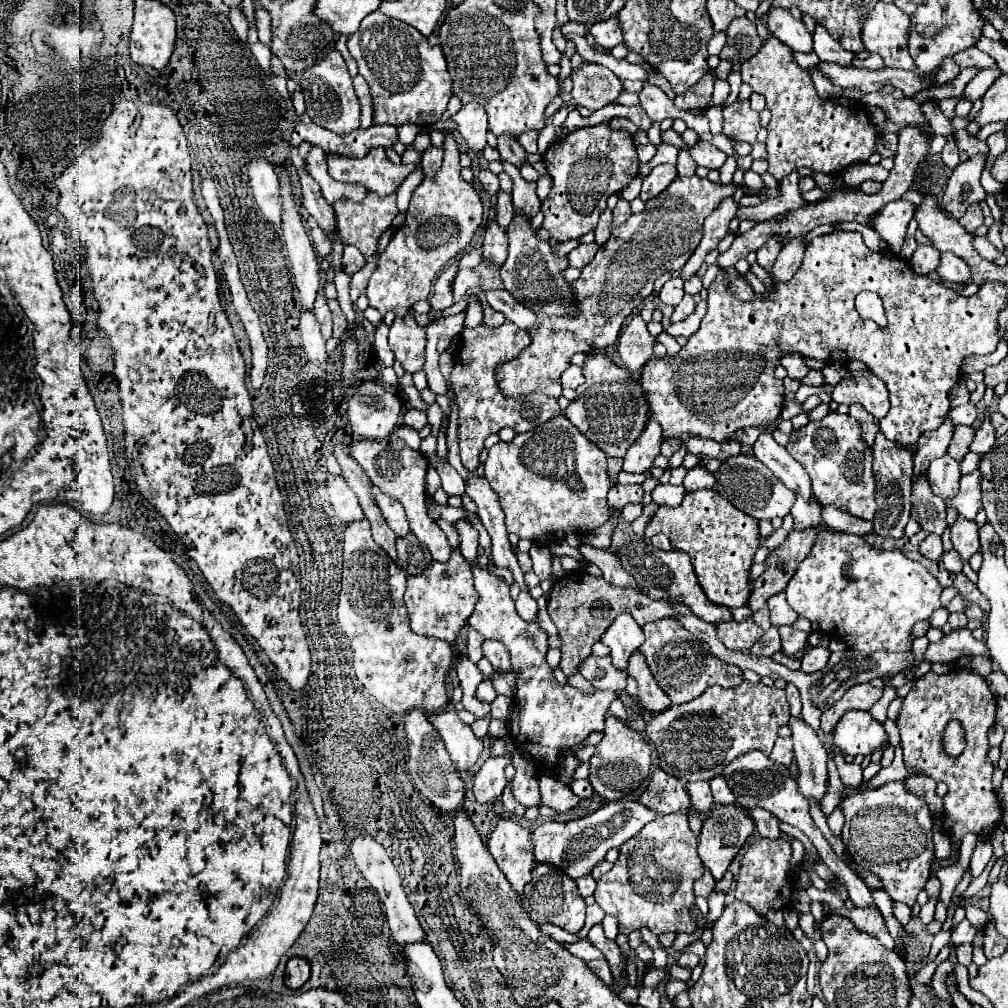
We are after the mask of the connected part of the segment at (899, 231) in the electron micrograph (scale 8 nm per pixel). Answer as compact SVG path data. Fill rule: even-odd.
M895 200L883 206L877 214L869 218L869 226L891 246L893 252L901 250L905 228L913 218L913 204L905 200Z

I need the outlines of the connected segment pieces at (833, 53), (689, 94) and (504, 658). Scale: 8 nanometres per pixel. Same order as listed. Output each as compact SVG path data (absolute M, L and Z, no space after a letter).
M815 28L815 34L813 34L813 52L819 56L819 60L823 62L835 62L839 66L851 66L855 54L841 48L837 40L833 40L829 36L829 32L825 32L825 28Z
M703 78L699 80L693 88L689 88L687 92L675 96L675 106L679 106L681 110L689 110L689 108L701 108L705 104L709 104L713 94L713 78Z
M485 640L483 642L483 654L493 664L493 668L497 668L497 670L511 670L509 668L509 652L507 652L507 648L501 642Z

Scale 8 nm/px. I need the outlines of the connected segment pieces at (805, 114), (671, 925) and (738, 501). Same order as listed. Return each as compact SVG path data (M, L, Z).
M771 36L753 58L743 62L741 78L767 100L771 112L767 124L768 172L777 180L801 166L823 174L839 174L853 162L867 162L875 152L877 128L869 122L865 106L849 98L821 100L813 88L809 70L797 66L791 48L781 40Z
M685 812L659 816L619 850L619 860L603 874L593 894L595 902L619 920L619 932L625 936L641 926L661 932L695 932L689 908L695 906L693 880L701 878L705 866L697 854L697 838L689 830Z
M733 456L727 458L719 470L715 472L717 484L713 486L721 496L731 500L733 506L737 506L741 512L749 514L755 520L773 520L783 518L793 508L793 490L789 490L763 462L759 462L755 456Z

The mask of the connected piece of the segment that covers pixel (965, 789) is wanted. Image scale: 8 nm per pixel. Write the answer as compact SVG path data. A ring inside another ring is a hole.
M929 670L925 676L917 680L911 692L903 700L903 708L899 712L897 724L901 732L901 744L905 752L905 766L913 768L937 782L945 782L949 786L943 796L945 808L945 830L951 840L951 856L949 862L959 854L959 842L965 834L989 836L995 832L997 824L1003 818L1003 808L999 804L997 792L991 786L993 764L989 762L989 730L995 724L995 696L991 694L983 676L973 670L951 670L943 676ZM949 720L961 720L965 728L967 748L961 756L947 756L941 748L941 732Z

